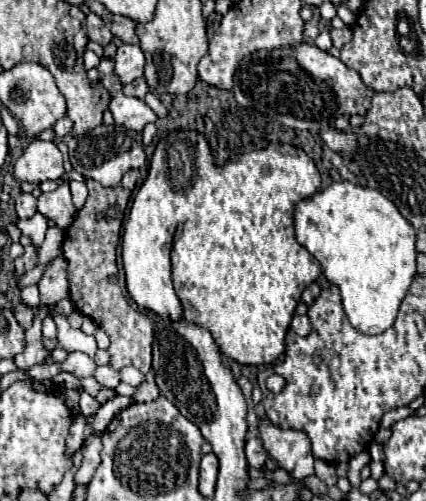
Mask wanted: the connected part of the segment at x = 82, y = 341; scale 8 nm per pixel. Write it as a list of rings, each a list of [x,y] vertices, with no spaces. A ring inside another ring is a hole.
[[[57,314],[55,318],[55,324],[57,324],[57,340],[59,340],[59,346],[65,348],[67,352],[85,352],[89,356],[93,356],[97,352],[97,342],[93,336],[87,336],[83,330],[75,330],[69,326],[67,318]]]

